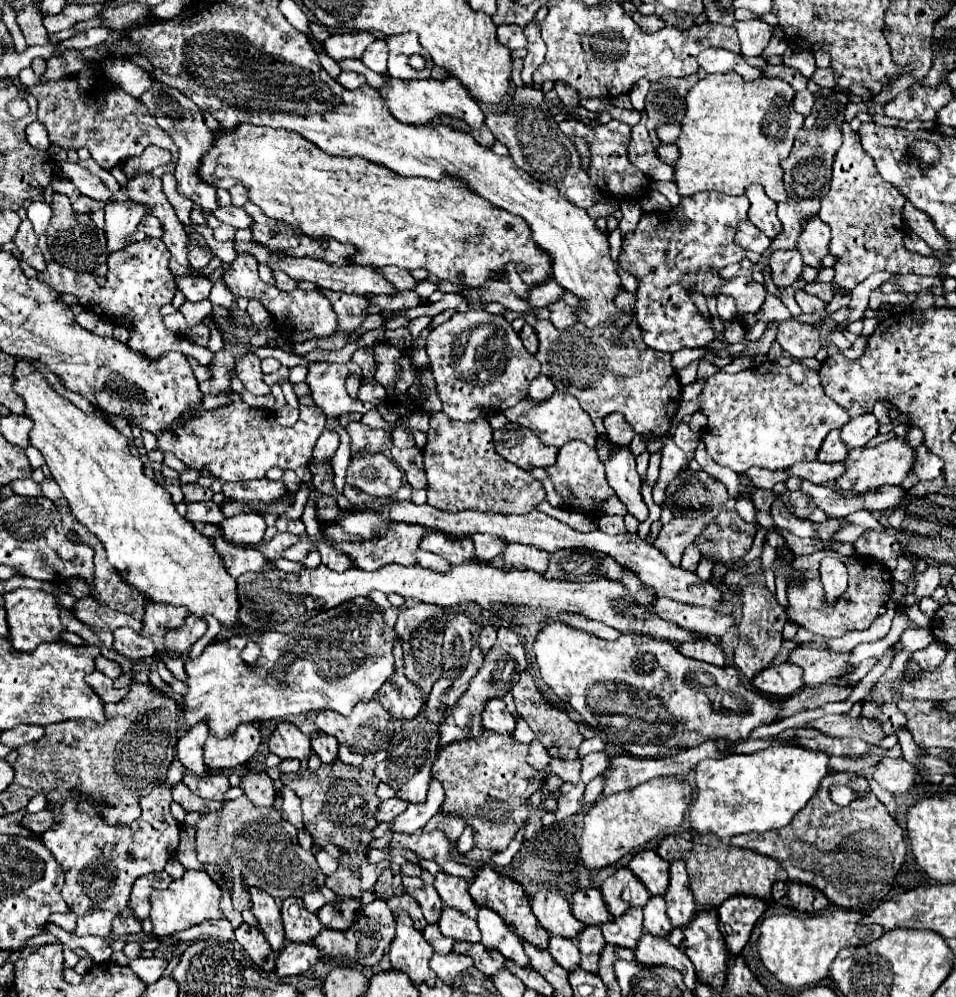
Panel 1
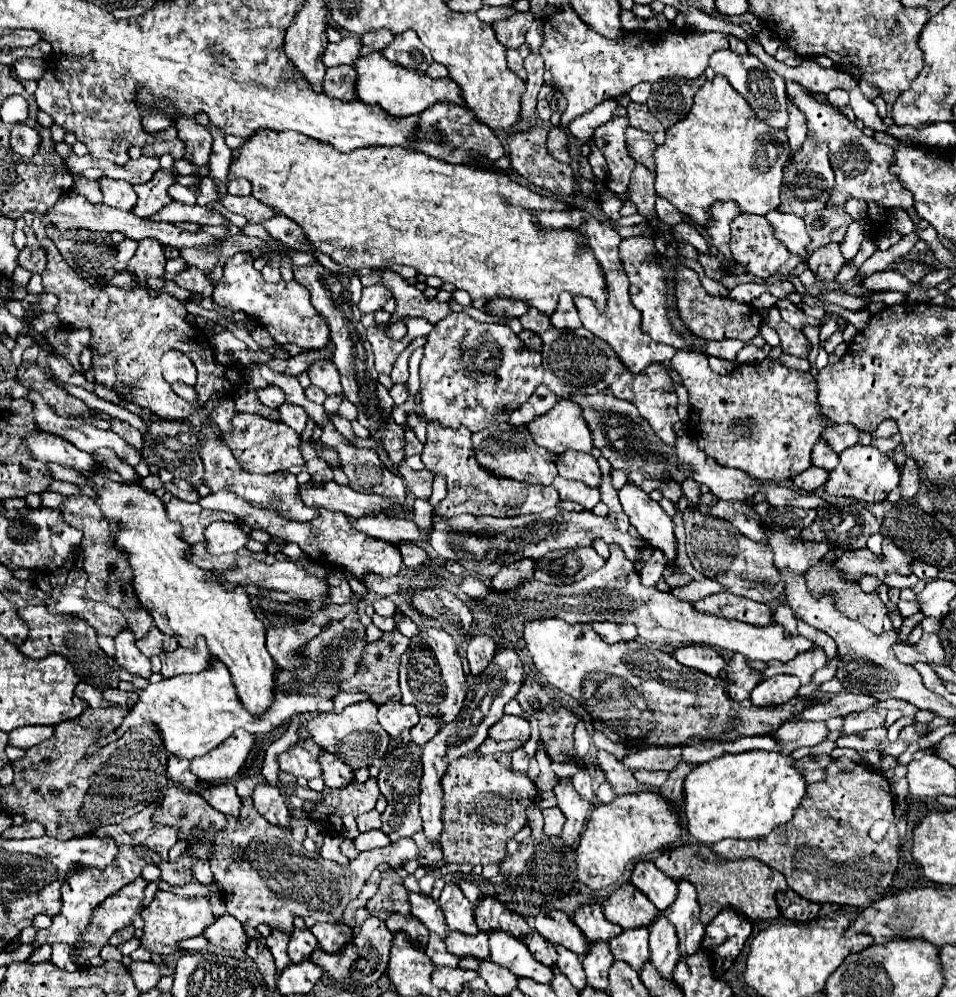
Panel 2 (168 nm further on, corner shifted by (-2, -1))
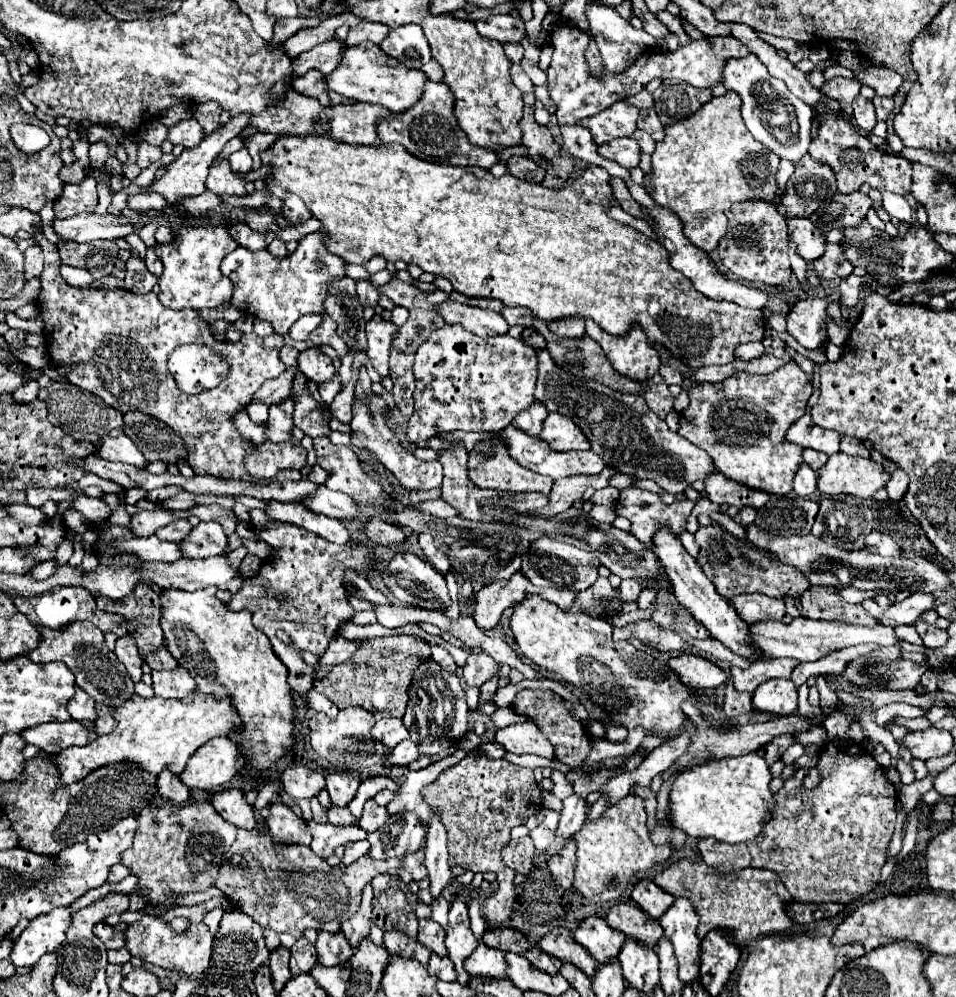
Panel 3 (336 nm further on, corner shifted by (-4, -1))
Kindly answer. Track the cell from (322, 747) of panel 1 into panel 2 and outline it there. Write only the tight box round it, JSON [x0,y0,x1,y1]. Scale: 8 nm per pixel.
[318,752,354,788]

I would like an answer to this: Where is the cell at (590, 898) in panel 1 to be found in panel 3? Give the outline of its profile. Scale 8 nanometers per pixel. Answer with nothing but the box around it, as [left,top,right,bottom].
[574,916,626,964]

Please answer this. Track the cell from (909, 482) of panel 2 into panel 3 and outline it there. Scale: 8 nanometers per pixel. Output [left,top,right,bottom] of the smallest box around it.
[886,470,908,502]

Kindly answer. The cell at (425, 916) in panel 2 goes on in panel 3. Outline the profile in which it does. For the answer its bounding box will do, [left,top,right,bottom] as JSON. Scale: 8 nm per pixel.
[418,918,446,956]

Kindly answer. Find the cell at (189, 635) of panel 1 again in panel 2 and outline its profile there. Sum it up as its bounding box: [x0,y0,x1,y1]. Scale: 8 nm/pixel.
[160,638,210,678]

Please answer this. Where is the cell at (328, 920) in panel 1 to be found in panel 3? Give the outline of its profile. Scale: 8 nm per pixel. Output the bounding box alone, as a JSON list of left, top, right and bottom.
[316,932,354,966]

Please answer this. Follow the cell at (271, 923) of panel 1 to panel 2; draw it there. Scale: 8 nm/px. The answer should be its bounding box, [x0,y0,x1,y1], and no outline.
[266,930,290,972]

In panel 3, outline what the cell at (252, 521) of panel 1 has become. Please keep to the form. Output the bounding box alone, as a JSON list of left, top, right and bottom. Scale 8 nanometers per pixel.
[182,522,228,558]

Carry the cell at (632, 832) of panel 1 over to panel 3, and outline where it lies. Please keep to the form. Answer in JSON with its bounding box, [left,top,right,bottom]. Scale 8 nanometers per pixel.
[574,794,672,902]

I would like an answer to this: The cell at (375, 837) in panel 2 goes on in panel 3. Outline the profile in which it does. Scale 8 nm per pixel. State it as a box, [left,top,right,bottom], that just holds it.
[342,840,370,866]

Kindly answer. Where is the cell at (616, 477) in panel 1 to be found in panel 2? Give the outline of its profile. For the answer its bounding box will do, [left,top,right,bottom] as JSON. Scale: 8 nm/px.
[620,484,678,568]

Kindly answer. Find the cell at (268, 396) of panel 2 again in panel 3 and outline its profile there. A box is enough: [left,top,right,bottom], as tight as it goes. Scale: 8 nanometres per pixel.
[266,398,294,442]

